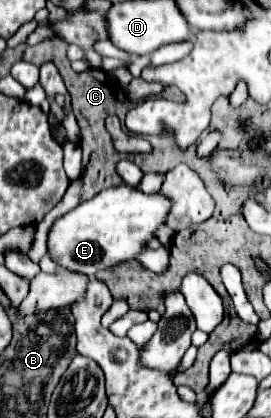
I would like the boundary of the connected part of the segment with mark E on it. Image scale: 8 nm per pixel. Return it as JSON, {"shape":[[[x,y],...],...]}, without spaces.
{"shape":[[[133,186],[107,188],[95,194],[91,200],[81,202],[71,212],[55,220],[47,234],[47,252],[51,260],[71,272],[85,274],[89,278],[95,272],[111,268],[123,260],[139,260],[151,272],[163,272],[169,262],[167,250],[147,250],[145,242],[151,238],[153,230],[163,224],[169,210],[169,202],[157,194],[141,194]]]}

